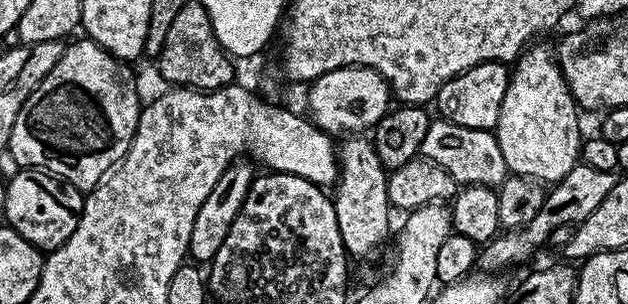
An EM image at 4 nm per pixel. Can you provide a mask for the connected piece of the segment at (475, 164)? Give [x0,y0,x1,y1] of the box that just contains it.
[420,120,509,187]

